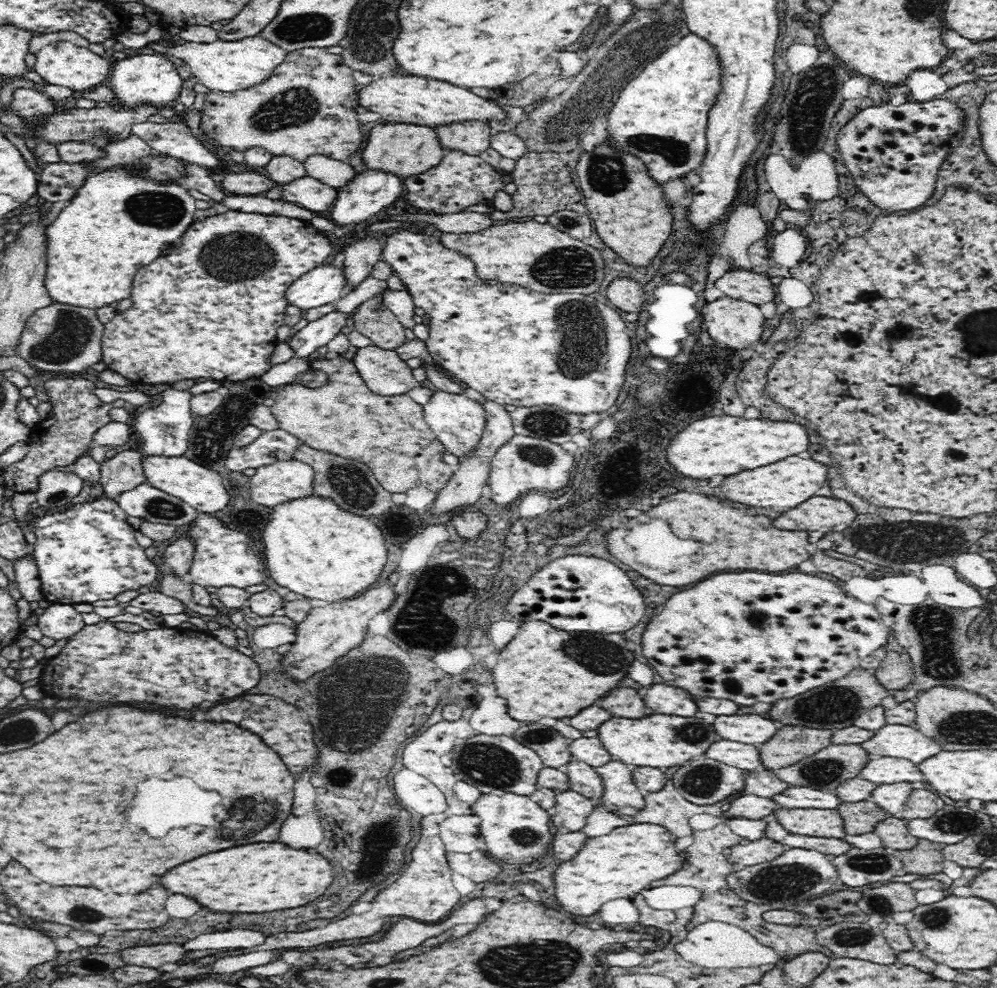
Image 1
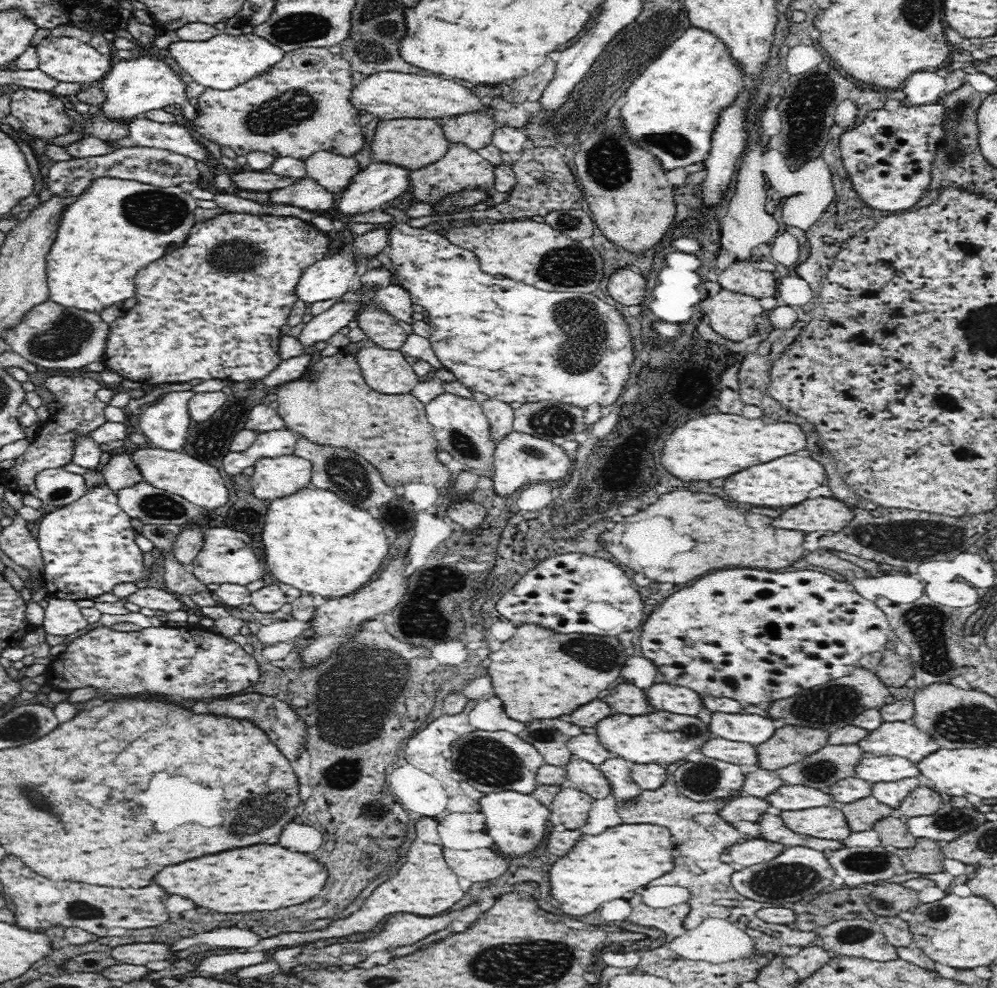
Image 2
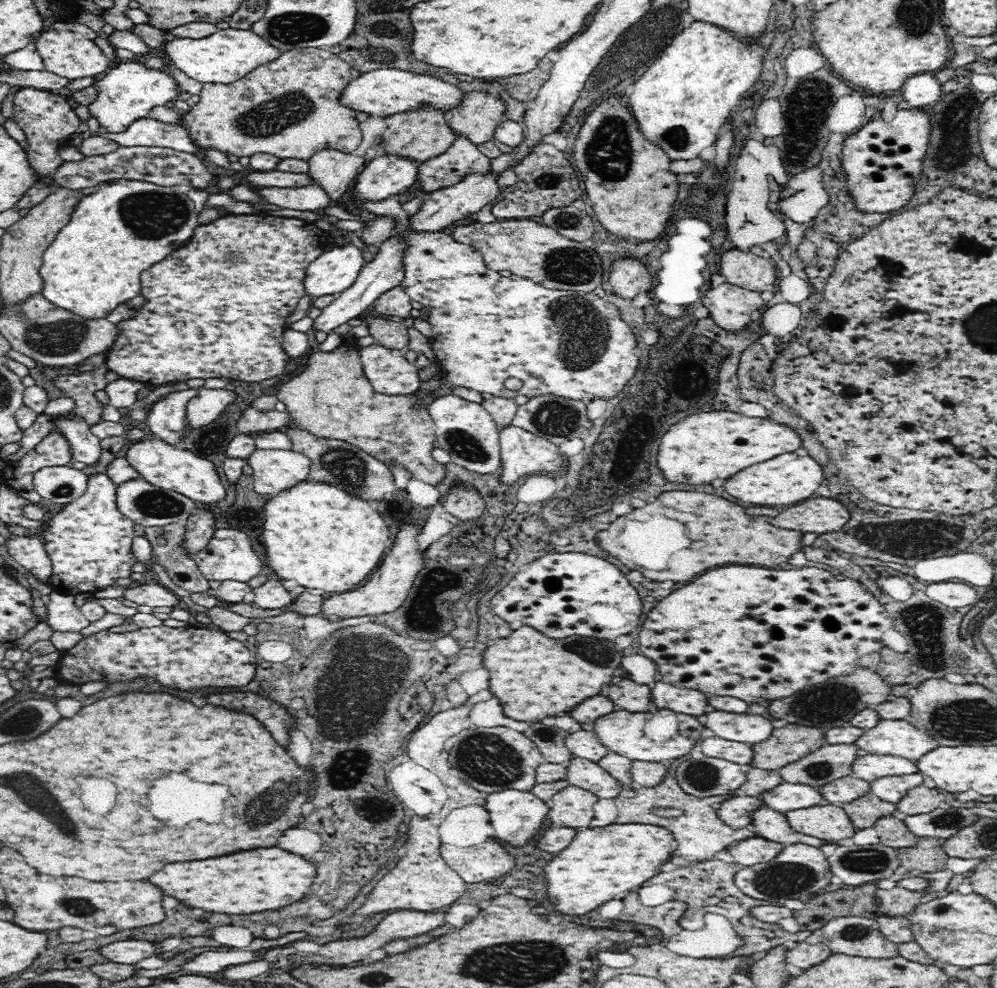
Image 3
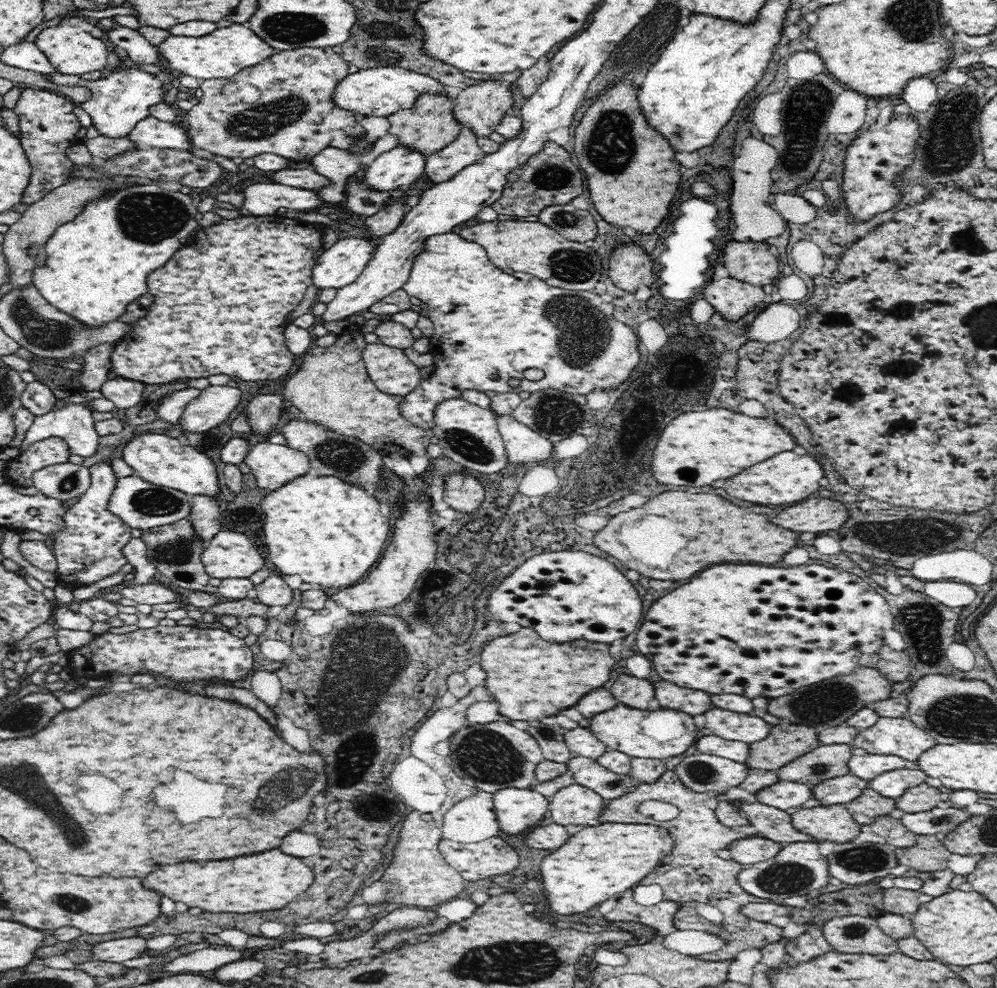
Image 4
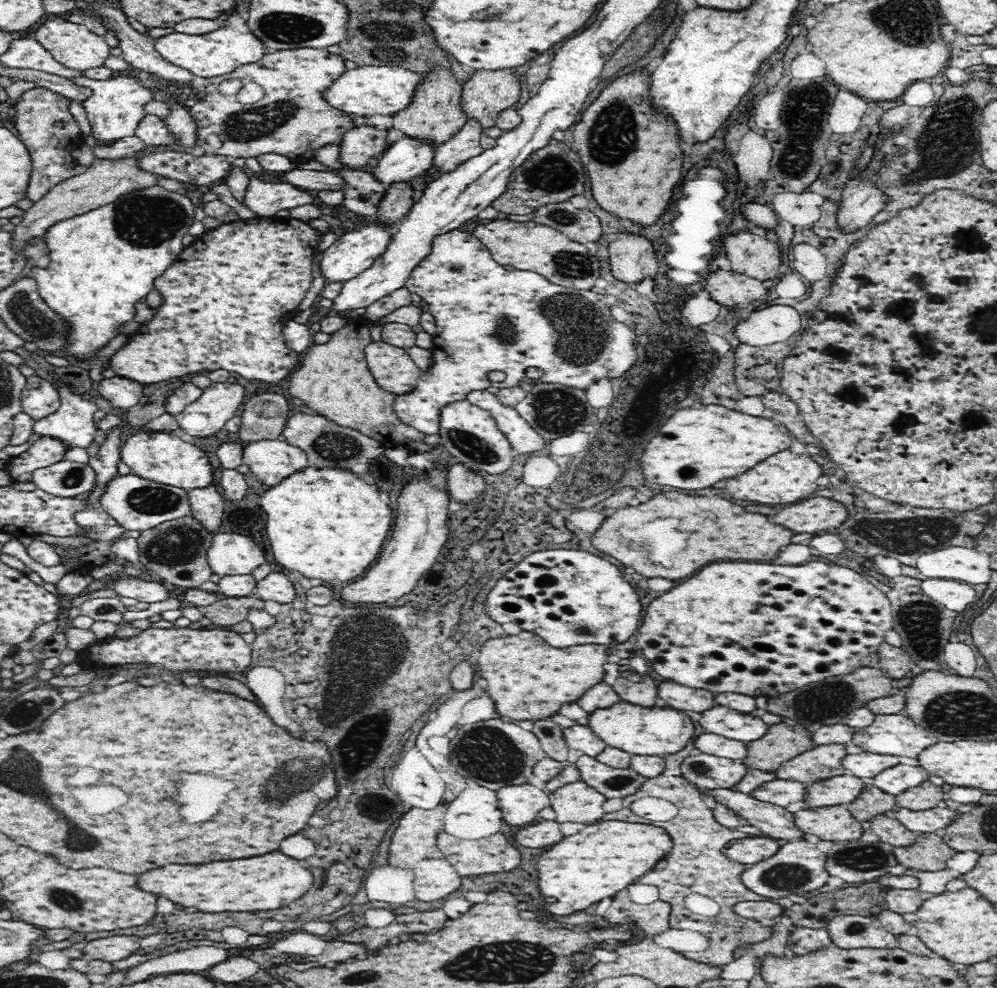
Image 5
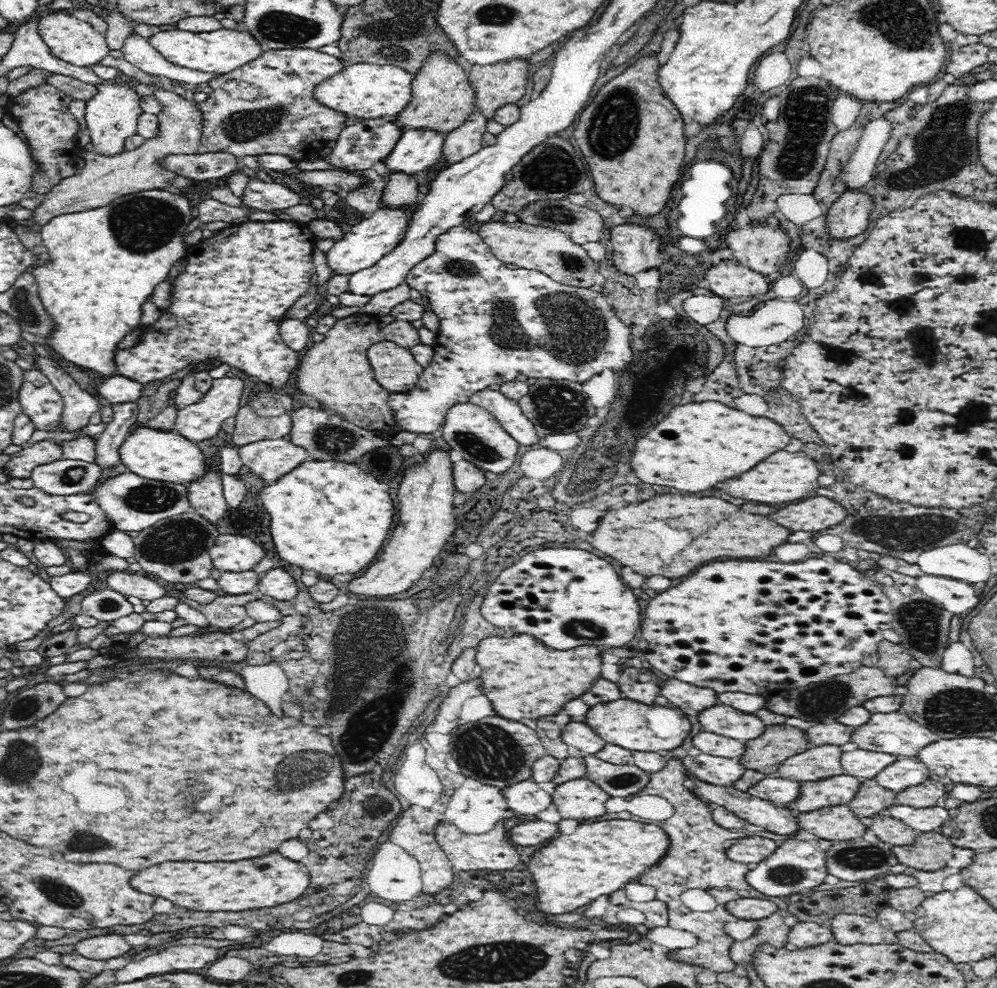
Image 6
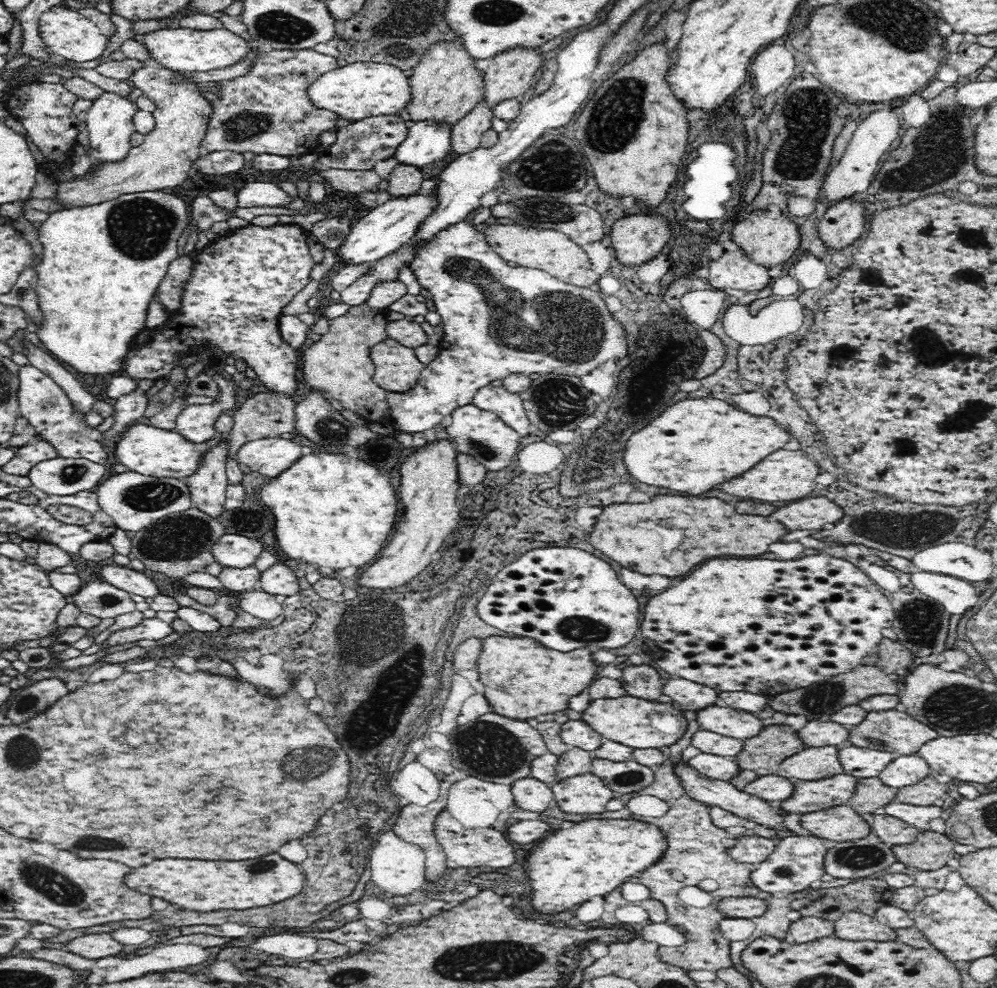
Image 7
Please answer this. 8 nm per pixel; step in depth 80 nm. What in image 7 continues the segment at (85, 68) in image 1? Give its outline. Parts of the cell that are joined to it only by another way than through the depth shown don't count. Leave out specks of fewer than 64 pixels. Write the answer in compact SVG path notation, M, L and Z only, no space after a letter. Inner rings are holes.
M54 5L41 13L38 20L38 32L44 44L54 53L72 62L90 62L100 58L107 49L108 38L99 28L76 9L66 5Z

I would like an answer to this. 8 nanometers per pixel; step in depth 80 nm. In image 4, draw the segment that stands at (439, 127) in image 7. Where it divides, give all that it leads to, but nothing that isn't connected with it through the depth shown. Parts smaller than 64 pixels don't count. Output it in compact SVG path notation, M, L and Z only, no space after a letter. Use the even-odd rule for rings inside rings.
M407 146L384 150L370 166L364 167L361 176L365 185L374 191L396 193L416 182L425 171L426 156Z

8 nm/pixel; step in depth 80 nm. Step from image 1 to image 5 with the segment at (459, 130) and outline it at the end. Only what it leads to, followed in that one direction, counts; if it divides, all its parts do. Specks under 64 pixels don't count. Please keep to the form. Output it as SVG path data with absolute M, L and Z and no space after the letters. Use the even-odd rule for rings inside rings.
M477 69L463 85L462 107L484 129L495 126L502 110L513 107L520 96L520 80L512 70Z

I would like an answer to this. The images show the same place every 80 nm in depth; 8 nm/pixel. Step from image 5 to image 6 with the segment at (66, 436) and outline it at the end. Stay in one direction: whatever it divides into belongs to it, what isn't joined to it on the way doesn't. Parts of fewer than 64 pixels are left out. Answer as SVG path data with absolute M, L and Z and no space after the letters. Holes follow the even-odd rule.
M37 354L34 366L37 366L48 378L49 381L55 386L55 389L61 394L64 408L60 417L61 428L65 428L64 432L76 432L80 428L84 428L89 423L89 418L94 414L98 414L100 404L96 400L96 396L80 389L80 386L66 371L61 362L46 357L40 357Z

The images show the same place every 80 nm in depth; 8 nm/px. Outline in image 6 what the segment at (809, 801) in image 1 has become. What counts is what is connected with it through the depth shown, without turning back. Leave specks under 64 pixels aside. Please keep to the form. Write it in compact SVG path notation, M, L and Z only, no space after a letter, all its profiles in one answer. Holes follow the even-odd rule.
M766 775L764 780L756 782L747 791L762 800L769 800L775 805L785 806L800 796L800 783Z

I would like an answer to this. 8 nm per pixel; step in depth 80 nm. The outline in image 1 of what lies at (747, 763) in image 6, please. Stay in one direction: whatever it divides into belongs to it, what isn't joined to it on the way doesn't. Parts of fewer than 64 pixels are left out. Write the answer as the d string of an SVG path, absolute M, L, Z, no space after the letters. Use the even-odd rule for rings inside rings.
M784 725L776 733L766 744L758 746L761 764L771 771L792 766L832 745L833 731L828 729Z

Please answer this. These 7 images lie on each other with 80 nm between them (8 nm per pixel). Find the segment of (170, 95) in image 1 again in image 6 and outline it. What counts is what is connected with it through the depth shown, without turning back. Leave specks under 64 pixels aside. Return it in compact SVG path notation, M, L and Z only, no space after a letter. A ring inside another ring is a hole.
M98 83L96 96L86 101L85 119L93 152L102 156L116 156L124 151L127 138L137 133L138 117L142 114L141 96L134 87L119 83Z

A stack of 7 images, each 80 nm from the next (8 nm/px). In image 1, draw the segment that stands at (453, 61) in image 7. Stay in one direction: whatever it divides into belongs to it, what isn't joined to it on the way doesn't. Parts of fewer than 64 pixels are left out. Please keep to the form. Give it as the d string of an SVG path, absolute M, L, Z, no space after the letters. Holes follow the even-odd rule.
M394 121L376 125L366 137L362 160L366 168L386 169L387 172L398 173L402 179L422 174L422 172L438 166L446 154L436 130L434 125L412 124L408 121Z

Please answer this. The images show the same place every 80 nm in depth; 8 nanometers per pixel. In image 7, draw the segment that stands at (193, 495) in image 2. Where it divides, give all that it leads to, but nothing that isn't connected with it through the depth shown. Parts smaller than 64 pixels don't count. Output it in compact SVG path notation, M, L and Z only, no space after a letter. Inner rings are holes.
M140 422L129 425L126 431L120 434L114 452L116 460L124 464L128 468L128 471L146 473L152 477L174 477L182 480L185 480L188 476L191 476L190 474L196 472L203 456L200 444L186 440L186 438L175 430L162 430L161 428L154 428Z

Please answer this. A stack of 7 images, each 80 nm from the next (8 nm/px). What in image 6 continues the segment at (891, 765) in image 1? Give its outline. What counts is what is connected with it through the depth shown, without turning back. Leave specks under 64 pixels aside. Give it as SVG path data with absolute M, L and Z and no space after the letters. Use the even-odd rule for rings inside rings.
M870 750L842 752L841 765L849 775L859 780L874 779L889 764L898 760L896 755Z

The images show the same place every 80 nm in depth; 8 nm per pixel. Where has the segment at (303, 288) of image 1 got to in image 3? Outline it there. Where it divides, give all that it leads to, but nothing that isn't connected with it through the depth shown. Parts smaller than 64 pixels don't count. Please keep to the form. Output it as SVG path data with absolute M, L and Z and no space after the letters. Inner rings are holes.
M356 246L332 247L316 258L307 269L305 293L311 300L318 296L338 296L354 284L362 269L362 250Z

